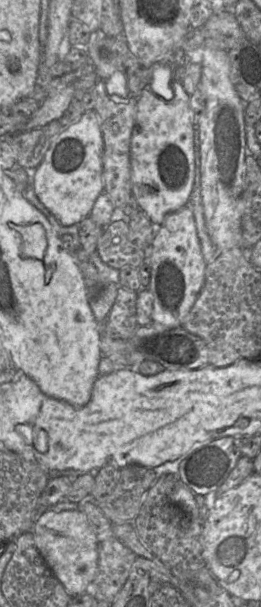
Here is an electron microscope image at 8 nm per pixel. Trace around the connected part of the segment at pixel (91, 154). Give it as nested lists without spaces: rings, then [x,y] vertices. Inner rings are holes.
[[[95,110],[84,112],[74,124],[50,138],[50,146],[35,170],[33,187],[41,203],[61,224],[79,224],[89,217],[97,197],[104,191],[103,135]]]

